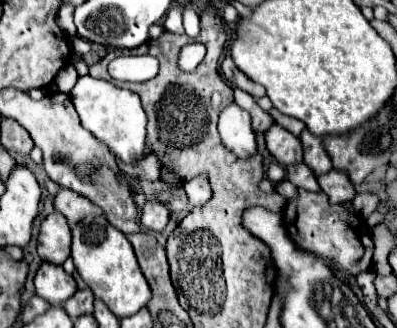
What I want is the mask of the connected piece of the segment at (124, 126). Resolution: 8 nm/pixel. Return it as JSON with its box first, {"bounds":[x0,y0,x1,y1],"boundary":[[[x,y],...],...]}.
{"bounds":[71,75,147,165],"boundary":[[[89,75],[79,77],[77,85],[71,91],[71,101],[81,117],[81,125],[91,131],[99,141],[103,141],[111,153],[115,153],[117,159],[121,159],[127,165],[135,165],[145,155],[145,127],[147,127],[147,115],[143,111],[143,105],[137,97],[137,93],[129,89],[115,87],[109,81],[93,79]]]}

